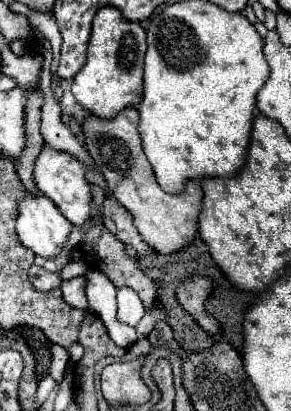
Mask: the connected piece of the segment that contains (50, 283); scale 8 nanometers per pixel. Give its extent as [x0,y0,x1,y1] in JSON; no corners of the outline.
[30,266,62,292]

